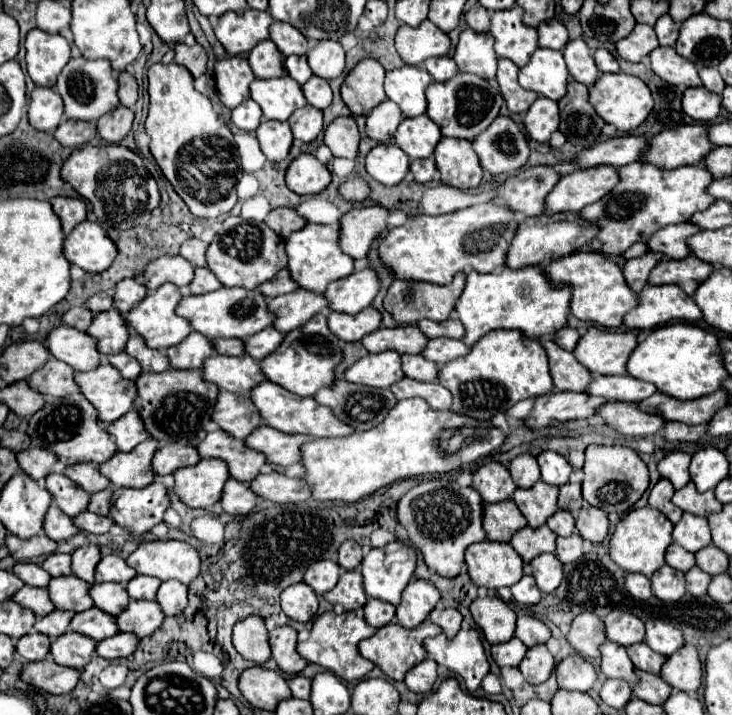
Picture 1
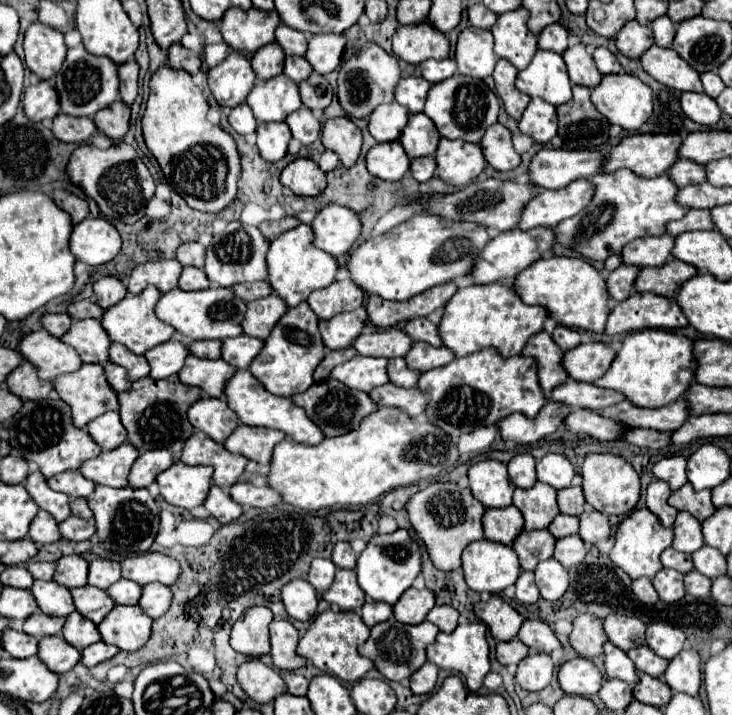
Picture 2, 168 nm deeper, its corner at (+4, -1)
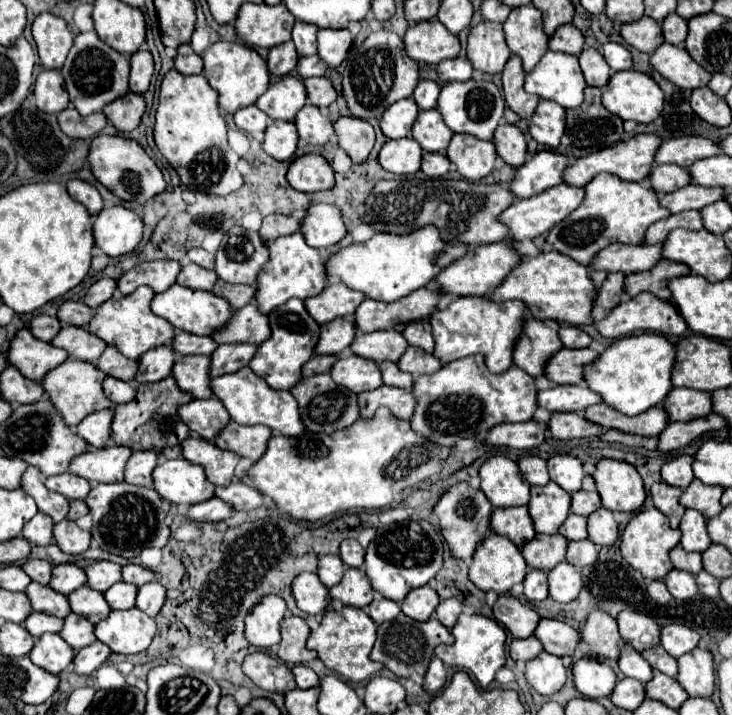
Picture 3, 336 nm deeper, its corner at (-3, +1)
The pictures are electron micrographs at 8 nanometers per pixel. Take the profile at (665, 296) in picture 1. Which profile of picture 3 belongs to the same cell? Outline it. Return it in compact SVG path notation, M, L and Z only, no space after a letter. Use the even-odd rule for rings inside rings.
M638 294L622 304L618 304L604 320L594 322L596 330L606 336L606 338L622 338L628 334L634 334L634 330L646 330L646 332L656 332L662 336L682 336L686 330L686 322L684 318L680 318L680 312L670 304L664 302L660 298L656 298L654 294Z

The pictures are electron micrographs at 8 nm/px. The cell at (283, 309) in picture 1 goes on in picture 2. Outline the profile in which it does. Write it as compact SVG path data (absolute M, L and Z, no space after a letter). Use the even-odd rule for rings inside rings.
M277 294L249 302L245 324L243 324L245 334L265 340L269 336L269 332L273 330L273 324L277 324L277 320L281 316L285 316L287 310L289 310L289 306Z

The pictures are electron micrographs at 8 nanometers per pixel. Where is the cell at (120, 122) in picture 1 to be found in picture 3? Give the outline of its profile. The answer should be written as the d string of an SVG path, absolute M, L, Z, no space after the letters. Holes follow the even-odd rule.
M128 92L126 96L120 96L114 102L110 102L104 108L104 114L120 132L132 132L134 128L138 128L144 110L146 110L146 102L142 94Z

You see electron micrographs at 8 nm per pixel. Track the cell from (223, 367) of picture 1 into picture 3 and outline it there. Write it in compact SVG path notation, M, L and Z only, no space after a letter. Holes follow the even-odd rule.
M180 356L172 368L172 376L180 390L190 392L194 398L210 398L210 356Z

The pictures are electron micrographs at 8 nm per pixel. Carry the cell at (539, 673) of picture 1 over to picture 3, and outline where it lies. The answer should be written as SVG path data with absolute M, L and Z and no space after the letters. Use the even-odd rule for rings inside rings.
M542 652L526 662L526 680L538 694L554 694L566 684L566 668L558 656Z

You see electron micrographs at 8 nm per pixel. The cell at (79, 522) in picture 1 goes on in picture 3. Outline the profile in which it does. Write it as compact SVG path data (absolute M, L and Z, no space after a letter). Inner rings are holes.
M64 520L64 522L58 522L54 524L54 542L58 544L58 548L64 552L64 554L82 554L88 550L90 546L90 532L88 530L82 530L76 526L76 522L72 520Z

